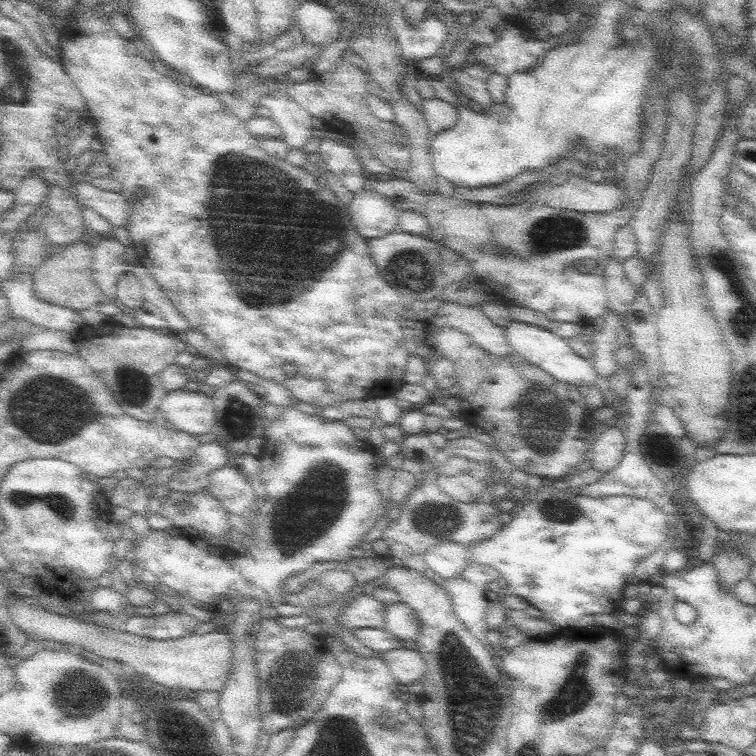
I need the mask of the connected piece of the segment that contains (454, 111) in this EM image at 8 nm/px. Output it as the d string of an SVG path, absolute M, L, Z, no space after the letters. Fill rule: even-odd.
M429 97L422 100L422 112L429 126L430 136L452 128L459 117L458 105L444 102L439 98Z

